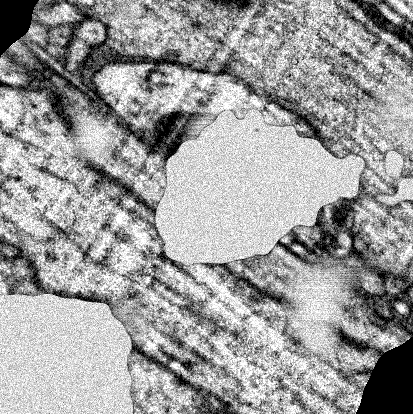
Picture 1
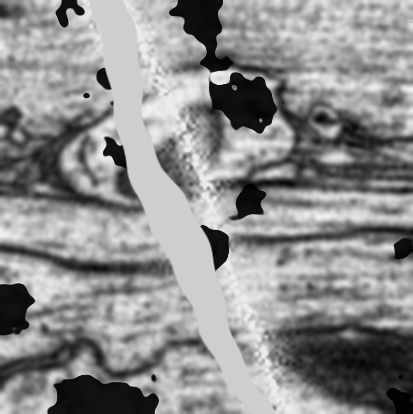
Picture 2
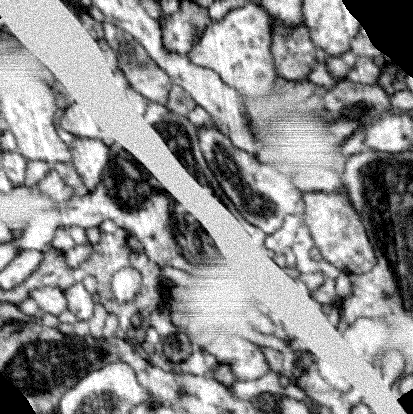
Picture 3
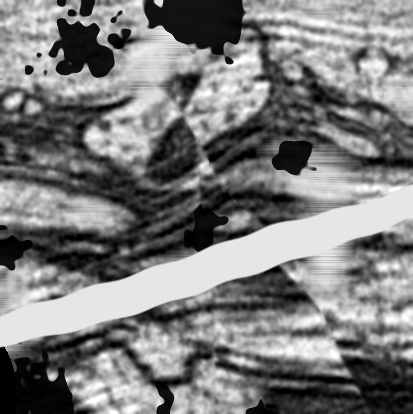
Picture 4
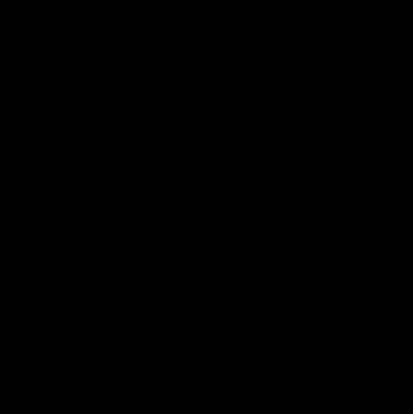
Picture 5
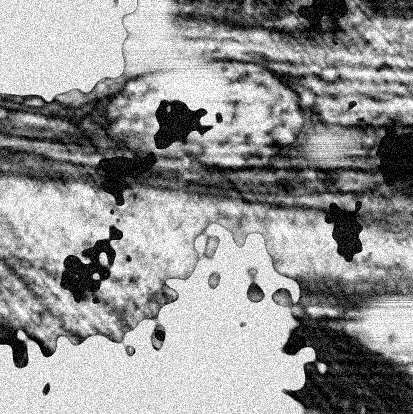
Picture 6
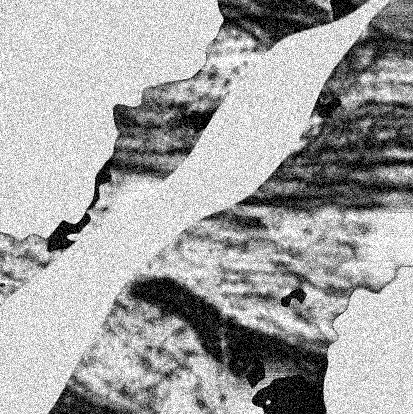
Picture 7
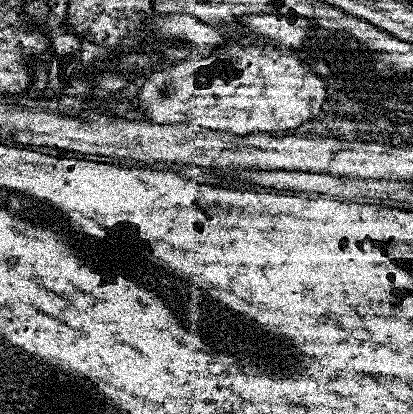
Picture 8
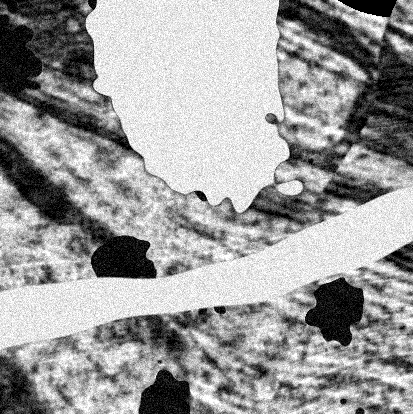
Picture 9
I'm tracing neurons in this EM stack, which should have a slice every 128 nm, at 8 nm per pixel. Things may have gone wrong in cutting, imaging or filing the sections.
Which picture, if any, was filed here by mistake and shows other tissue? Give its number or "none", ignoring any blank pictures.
3

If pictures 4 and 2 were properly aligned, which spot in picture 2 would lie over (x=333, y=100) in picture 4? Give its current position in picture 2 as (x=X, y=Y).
(x=358, y=130)

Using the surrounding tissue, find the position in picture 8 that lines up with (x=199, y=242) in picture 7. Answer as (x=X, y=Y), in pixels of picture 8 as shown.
(x=170, y=212)

